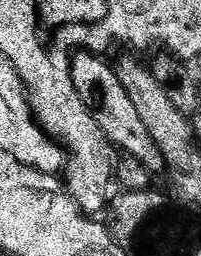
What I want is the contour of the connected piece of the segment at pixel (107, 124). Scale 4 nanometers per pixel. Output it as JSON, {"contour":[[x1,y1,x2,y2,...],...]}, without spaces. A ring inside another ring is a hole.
{"contour":[[77,50,72,56,70,76,74,80,74,88,78,88,78,96,82,96,82,104,92,110,94,120,98,120,98,128,106,132,108,139,117,151,123,152,127,157,138,160,142,168,146,168,153,176,165,173,164,157,158,152,158,144,154,144,146,123,141,119,126,88,122,88,122,80,118,80,116,70,101,55,93,54,90,50]]}

